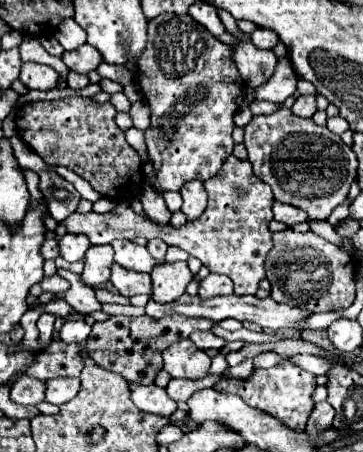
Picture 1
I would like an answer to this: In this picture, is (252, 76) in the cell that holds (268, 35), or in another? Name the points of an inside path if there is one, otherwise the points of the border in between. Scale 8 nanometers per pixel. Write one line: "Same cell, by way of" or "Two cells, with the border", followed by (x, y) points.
Two cells, with the border (249, 39), (251, 39), (256, 48), (261, 48), (264, 50), (273, 50)

